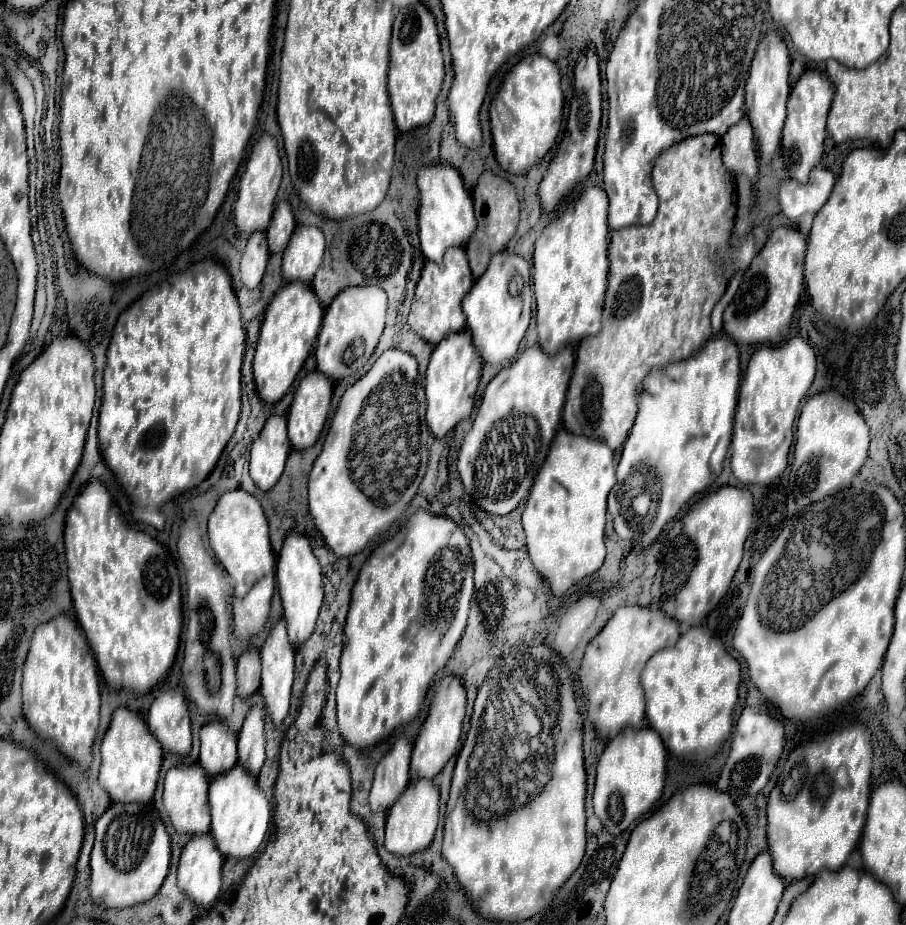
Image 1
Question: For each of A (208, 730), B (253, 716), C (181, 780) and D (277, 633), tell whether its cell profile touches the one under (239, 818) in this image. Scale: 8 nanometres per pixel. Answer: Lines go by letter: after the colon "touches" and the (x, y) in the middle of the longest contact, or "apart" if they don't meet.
A: touches (223, 773)
B: touches (245, 769)
C: touches (209, 804)
D: apart

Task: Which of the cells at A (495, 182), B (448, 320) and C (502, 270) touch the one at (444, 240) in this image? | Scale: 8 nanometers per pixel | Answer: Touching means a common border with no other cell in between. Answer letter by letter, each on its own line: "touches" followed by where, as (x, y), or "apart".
A: touches (471, 236)
B: touches (443, 254)
C: apart

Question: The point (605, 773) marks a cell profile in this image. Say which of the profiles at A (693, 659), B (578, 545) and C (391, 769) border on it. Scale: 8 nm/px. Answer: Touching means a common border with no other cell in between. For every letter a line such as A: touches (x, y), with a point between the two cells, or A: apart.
A: touches (659, 736)
B: apart
C: apart

